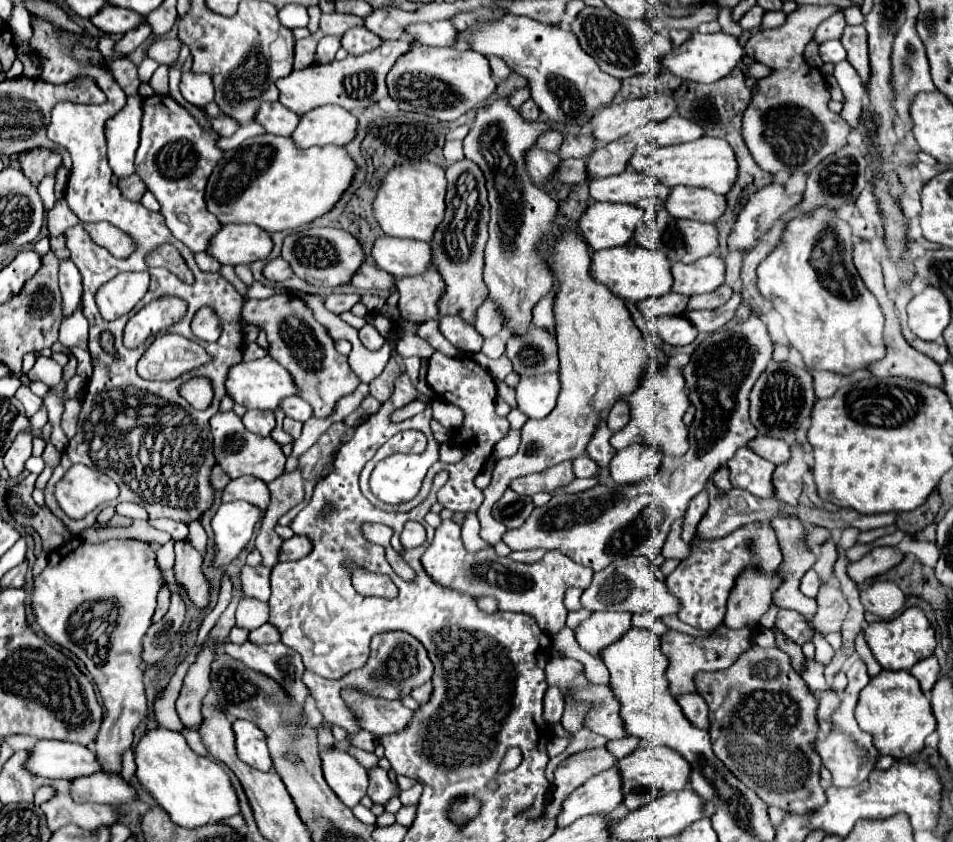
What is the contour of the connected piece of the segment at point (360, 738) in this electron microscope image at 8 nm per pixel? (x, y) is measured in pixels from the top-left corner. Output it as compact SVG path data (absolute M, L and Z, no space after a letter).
M362 730L362 732L358 732L358 734L350 734L350 736L348 736L348 742L350 742L352 746L356 746L356 748L366 750L366 752L374 752L374 748L376 748L376 744L378 744L378 738L372 736L370 732Z

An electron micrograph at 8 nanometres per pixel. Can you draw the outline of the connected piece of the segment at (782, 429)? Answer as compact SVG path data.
M770 362L768 368L760 374L756 380L752 392L750 392L750 420L756 426L758 434L770 436L770 438L782 438L792 440L796 428L804 422L804 418L810 416L812 406L816 402L814 386L812 386L812 374L796 366L792 362Z

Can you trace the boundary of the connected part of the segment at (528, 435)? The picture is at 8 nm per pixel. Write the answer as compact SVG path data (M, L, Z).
M564 228L552 236L548 268L552 268L558 284L554 294L554 318L560 354L560 400L544 420L528 420L522 426L522 444L518 454L498 460L494 468L492 484L484 490L484 502L476 512L482 524L480 536L490 544L498 544L506 532L506 526L490 516L492 504L504 494L506 486L518 476L542 472L554 464L584 454L600 414L622 394L630 394L638 386L644 362L648 362L644 336L636 328L624 302L590 278L588 246L576 230Z

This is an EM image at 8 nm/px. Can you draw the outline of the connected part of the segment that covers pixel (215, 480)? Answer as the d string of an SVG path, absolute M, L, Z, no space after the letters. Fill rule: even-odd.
M216 464L214 470L212 470L212 474L210 474L210 484L214 486L214 490L222 490L228 482L230 482L228 476L226 476L226 474L222 472L222 468Z

